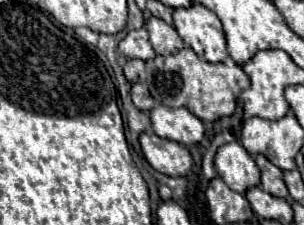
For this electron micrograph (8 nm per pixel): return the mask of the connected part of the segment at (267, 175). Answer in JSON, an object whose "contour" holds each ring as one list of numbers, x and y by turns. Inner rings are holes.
{"contour":[[254,156,260,172,262,172,262,182,260,182,260,188,272,196,278,196,278,198,288,198,288,190,286,190,286,184,282,180,282,170,278,166,274,166,272,162,268,162,268,158,264,156]]}

